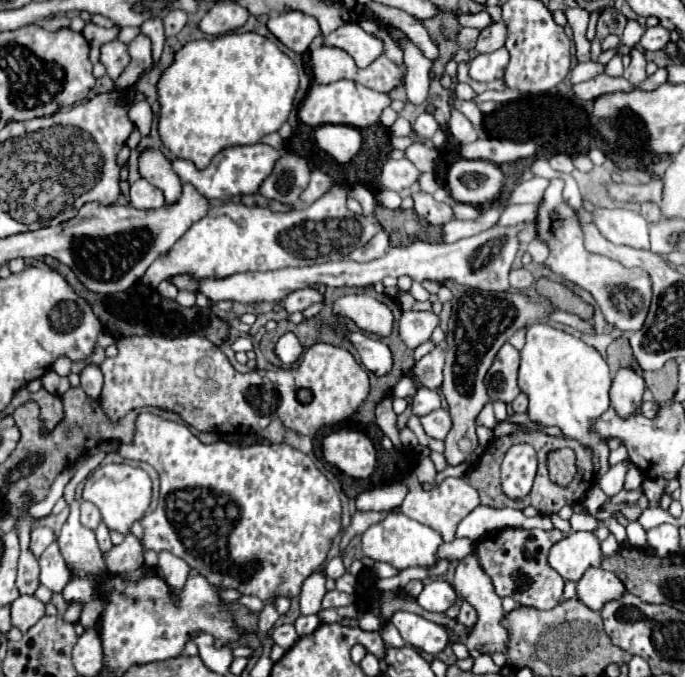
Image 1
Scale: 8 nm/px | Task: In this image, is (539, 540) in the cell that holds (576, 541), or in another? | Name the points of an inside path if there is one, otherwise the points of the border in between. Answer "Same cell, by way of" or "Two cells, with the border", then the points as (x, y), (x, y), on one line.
Two cells, with the border (566, 535), (565, 538), (551, 548), (548, 555), (549, 566), (556, 570), (566, 581)

